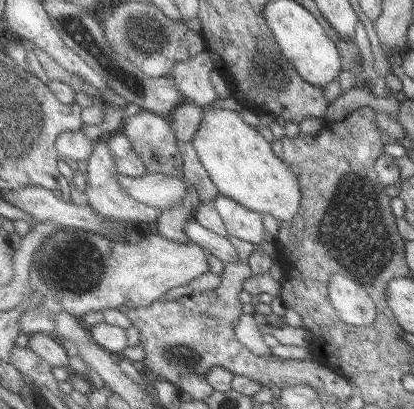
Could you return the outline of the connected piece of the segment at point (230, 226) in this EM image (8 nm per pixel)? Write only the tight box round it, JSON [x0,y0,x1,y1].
[214,194,264,244]

